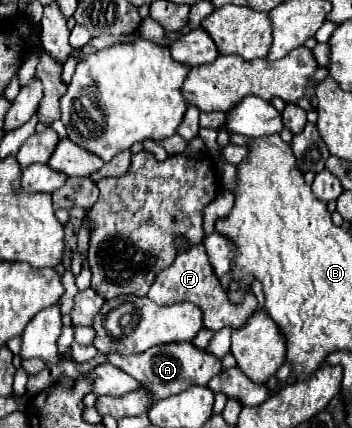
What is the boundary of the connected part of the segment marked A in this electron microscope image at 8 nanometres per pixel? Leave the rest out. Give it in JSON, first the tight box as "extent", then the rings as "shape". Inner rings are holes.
{"extent":[108,343,220,399],"shape":[[[192,343],[158,345],[148,349],[146,353],[136,353],[128,357],[118,353],[108,353],[108,361],[118,369],[122,369],[124,373],[132,375],[138,383],[142,383],[154,395],[154,399],[166,399],[192,385],[206,385],[214,375],[220,373],[220,359],[216,359],[206,351],[196,349]]]}

